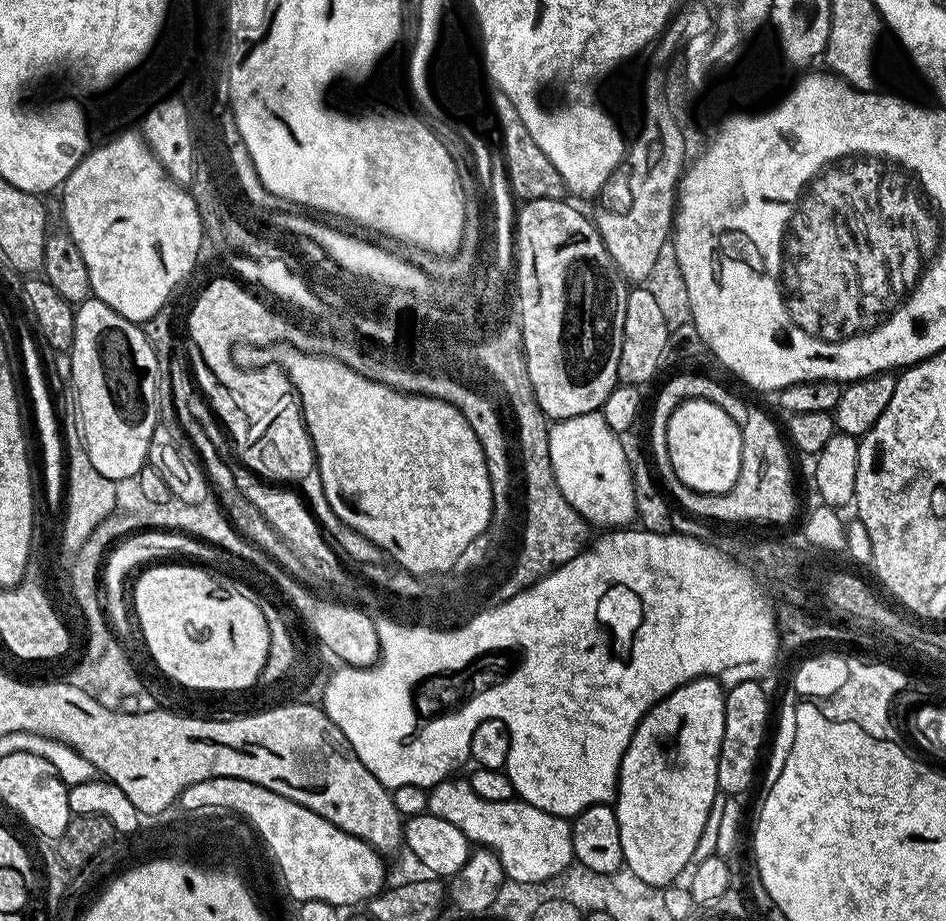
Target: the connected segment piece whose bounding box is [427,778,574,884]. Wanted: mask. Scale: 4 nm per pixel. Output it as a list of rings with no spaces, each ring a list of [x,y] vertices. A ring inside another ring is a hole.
[[[449,778],[436,784],[427,793],[427,811],[438,818],[446,818],[458,826],[473,845],[489,848],[502,862],[506,876],[514,884],[546,884],[572,867],[572,826],[563,816],[546,814],[538,806],[513,798],[506,802],[486,802],[470,790],[467,779]]]

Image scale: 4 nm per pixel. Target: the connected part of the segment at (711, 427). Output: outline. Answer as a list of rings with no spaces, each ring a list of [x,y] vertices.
[[[687,400],[679,404],[670,414],[670,422],[666,433],[666,454],[672,463],[674,474],[687,488],[693,488],[696,492],[707,492],[709,494],[722,494],[726,490],[730,490],[730,486],[734,486],[734,482],[738,478],[738,470],[742,462],[742,434],[740,433],[741,425],[734,422],[734,418],[730,418],[730,414],[726,414],[726,410],[722,410],[722,406],[718,406],[709,400]]]

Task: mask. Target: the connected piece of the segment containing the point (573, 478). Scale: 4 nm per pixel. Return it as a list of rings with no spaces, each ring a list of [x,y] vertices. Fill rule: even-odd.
[[[600,412],[582,414],[574,418],[557,420],[549,427],[550,434],[550,462],[554,466],[554,478],[558,482],[558,490],[582,514],[582,518],[589,525],[601,524],[604,530],[620,530],[631,525],[636,520],[634,506],[634,486],[632,485],[632,468],[628,465],[625,441],[604,421]]]

